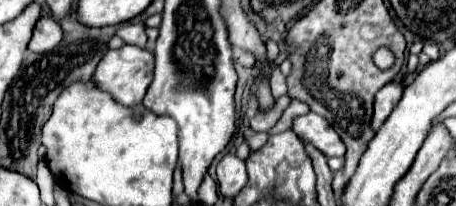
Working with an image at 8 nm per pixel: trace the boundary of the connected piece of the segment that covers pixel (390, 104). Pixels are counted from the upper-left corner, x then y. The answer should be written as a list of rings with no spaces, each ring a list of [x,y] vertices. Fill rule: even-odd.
[[[387,83],[377,95],[375,95],[375,113],[373,113],[373,121],[371,121],[371,127],[377,131],[383,121],[389,117],[389,113],[393,111],[393,107],[399,103],[401,99],[401,93],[403,93],[405,85],[403,83]]]

